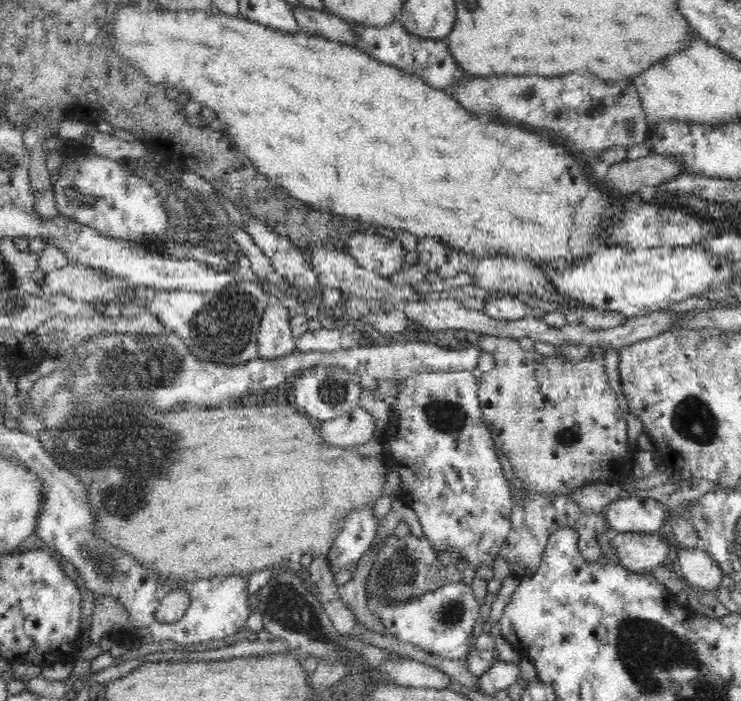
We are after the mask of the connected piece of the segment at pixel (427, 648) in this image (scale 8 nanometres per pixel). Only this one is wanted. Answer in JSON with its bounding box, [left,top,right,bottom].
[363,578,481,660]

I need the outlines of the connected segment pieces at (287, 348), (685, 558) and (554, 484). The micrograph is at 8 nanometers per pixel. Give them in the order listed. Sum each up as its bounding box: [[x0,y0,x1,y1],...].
[[257,302,295,362],[672,546,723,592],[479,337,638,497]]

